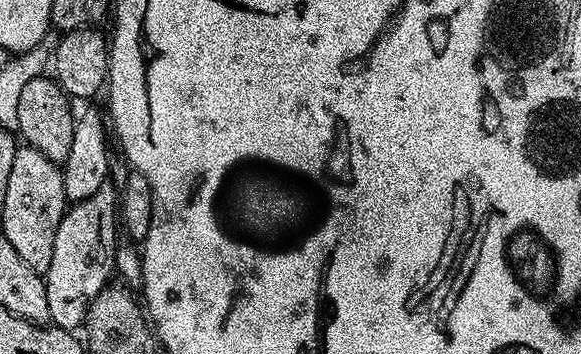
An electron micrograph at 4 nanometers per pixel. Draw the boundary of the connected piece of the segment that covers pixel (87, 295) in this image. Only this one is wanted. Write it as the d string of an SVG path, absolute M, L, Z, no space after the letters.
M113 184L102 185L96 195L73 202L60 219L60 227L56 227L52 267L48 267L44 280L50 321L59 329L77 330L77 325L79 328L86 320L88 307L115 276L114 253L120 244L119 196L119 190Z

